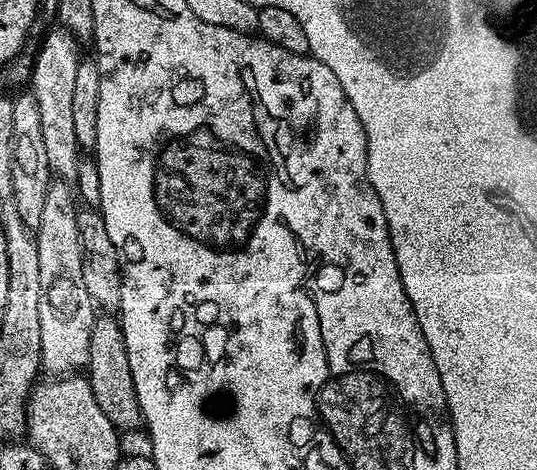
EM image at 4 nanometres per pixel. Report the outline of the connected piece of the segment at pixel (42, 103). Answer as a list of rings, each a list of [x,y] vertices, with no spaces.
[[[52,27],[43,34],[32,72],[30,91],[38,103],[38,116],[42,126],[43,144],[51,172],[59,180],[75,182],[81,147],[74,135],[73,92],[78,67],[82,60],[81,46],[62,27]]]

